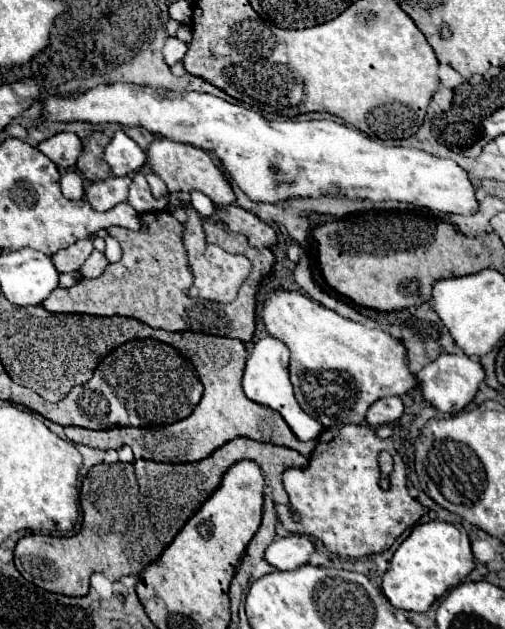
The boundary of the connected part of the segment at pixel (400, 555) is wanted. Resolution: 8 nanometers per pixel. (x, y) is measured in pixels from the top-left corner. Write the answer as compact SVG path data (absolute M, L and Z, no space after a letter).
M421 523L413 527L409 537L395 551L389 569L383 575L381 591L397 607L405 611L427 611L447 589L465 581L473 571L475 557L465 529L453 523Z

